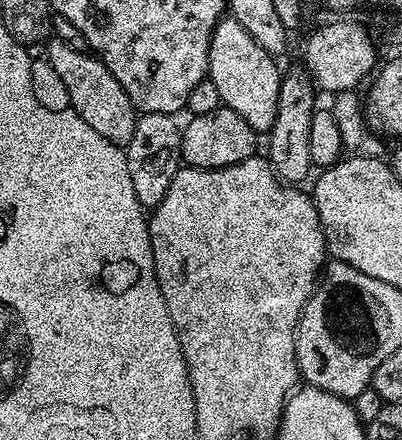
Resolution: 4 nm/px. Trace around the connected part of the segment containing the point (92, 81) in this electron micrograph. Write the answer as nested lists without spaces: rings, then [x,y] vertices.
[[[53,39],[48,42],[48,63],[53,68],[54,75],[65,84],[65,93],[69,96],[70,101],[68,104],[74,113],[80,115],[83,123],[87,123],[87,127],[93,128],[94,131],[99,131],[99,135],[103,135],[103,139],[107,139],[111,145],[118,147],[128,145],[130,139],[135,135],[135,123],[139,114],[134,109],[131,99],[127,99],[127,91],[123,91],[123,87],[119,87],[119,79],[115,79],[115,75],[111,75],[111,71],[107,71],[107,67],[100,57],[92,52],[75,51],[75,47],[71,47],[71,43]]]

